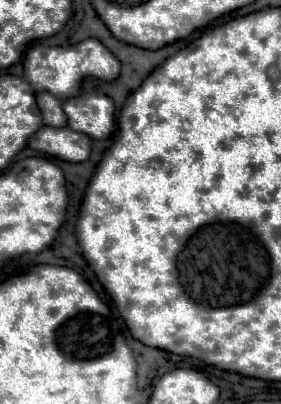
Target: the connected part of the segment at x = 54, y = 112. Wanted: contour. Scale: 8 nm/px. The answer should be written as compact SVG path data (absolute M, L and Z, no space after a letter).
M36 93L36 101L38 101L38 107L42 111L42 121L44 125L50 125L50 127L66 127L66 115L62 111L62 101L56 99L52 93Z

